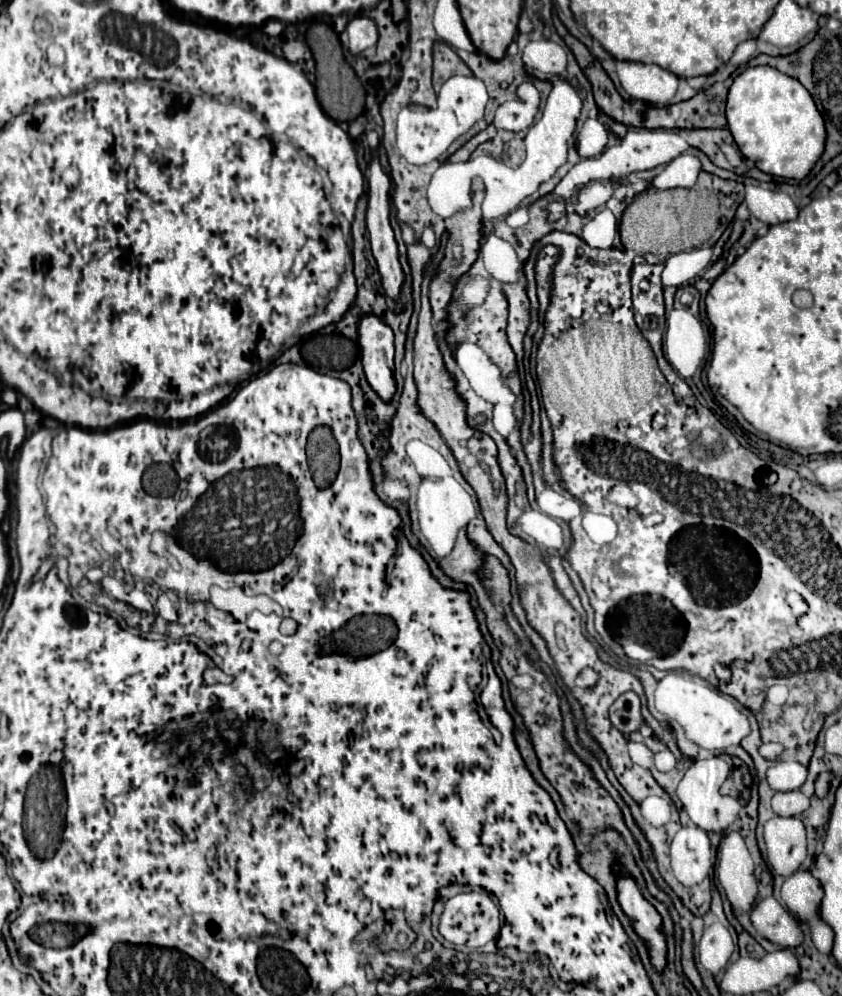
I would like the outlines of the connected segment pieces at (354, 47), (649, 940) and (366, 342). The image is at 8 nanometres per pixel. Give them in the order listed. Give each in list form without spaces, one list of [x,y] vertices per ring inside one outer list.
[[[355,17],[347,25],[347,37],[349,37],[349,53],[361,55],[365,49],[373,47],[377,43],[377,25],[369,17]]]
[[[621,875],[617,881],[617,891],[619,891],[619,903],[623,911],[635,919],[633,927],[639,933],[639,937],[647,943],[651,963],[655,965],[657,971],[663,971],[665,967],[665,955],[667,955],[667,945],[665,937],[661,933],[661,917],[655,911],[651,903],[647,903],[637,889],[635,881],[627,875]]]
[[[361,315],[357,335],[367,381],[383,401],[389,401],[395,393],[393,331],[377,315]]]

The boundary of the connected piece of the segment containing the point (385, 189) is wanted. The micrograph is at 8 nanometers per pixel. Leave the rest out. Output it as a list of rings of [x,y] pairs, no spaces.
[[[373,155],[371,167],[369,167],[369,207],[367,207],[367,231],[371,237],[371,249],[373,249],[373,257],[377,261],[379,273],[383,277],[383,289],[387,293],[387,297],[393,301],[395,311],[401,311],[401,301],[399,301],[399,291],[401,291],[401,283],[403,283],[403,271],[399,265],[399,255],[397,255],[397,243],[393,237],[393,229],[389,223],[389,177],[383,173],[377,155]]]

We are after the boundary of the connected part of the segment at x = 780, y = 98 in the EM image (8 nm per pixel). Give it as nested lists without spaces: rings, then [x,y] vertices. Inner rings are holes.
[[[769,65],[747,67],[743,73],[735,77],[727,93],[727,127],[743,157],[753,161],[755,167],[761,169],[763,173],[775,177],[801,181],[803,177],[809,175],[811,167],[817,163],[817,159],[825,149],[825,125],[821,113],[815,107],[813,97],[809,95],[809,91],[805,91],[805,87],[797,79],[781,75],[777,69]]]

